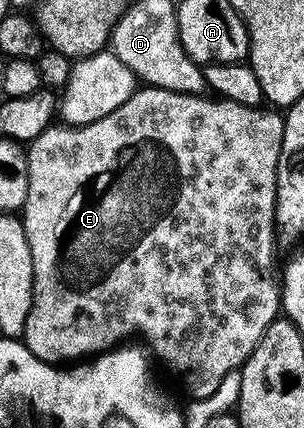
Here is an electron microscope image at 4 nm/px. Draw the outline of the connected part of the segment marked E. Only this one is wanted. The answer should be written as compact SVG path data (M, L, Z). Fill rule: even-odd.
M144 87L144 88L141 88L141 89L140 89L140 90L139 90L139 91L137 91L137 93L136 93L136 94L135 94L135 95L134 95L134 96L132 96L132 97L131 97L131 99L129 99L129 101L128 101L128 102L126 102L126 104L124 104L124 105L123 105L123 106L122 106L122 107L118 107L118 111L114 111L114 115L110 115L110 116L109 116L109 117L107 117L107 118L106 118L106 119L102 119L102 120L101 120L101 121L99 121L99 122L98 122L98 123L94 123L94 124L93 124L93 125L86 125L86 126L83 126L83 127L53 127L53 128L50 128L50 129L48 129L48 130L47 130L47 131L46 131L46 132L44 132L44 134L42 134L42 135L41 135L41 136L40 136L40 138L38 138L38 139L37 139L37 140L36 140L36 141L34 141L34 142L31 142L31 144L29 144L29 145L28 145L28 146L27 146L27 149L26 149L26 152L27 152L27 154L28 154L28 166L29 166L29 167L30 167L30 195L29 195L29 196L28 196L28 198L27 198L27 199L26 199L26 203L25 203L25 204L24 204L24 208L23 208L23 210L22 210L22 220L23 220L23 223L24 223L24 230L25 230L25 231L26 231L26 235L27 235L27 236L28 236L28 242L29 242L29 243L30 243L30 251L31 251L31 252L32 252L32 254L33 254L33 255L34 255L34 303L33 303L33 304L32 304L32 306L31 306L31 307L30 307L30 319L26 319L26 331L25 331L25 332L24 332L24 335L23 335L23 338L22 338L22 341L23 341L23 344L25 344L25 345L27 345L27 347L28 347L28 350L29 350L29 351L31 351L31 353L33 353L33 355L34 355L34 356L36 356L36 357L37 357L37 358L38 358L38 359L42 359L42 360L43 360L43 361L47 361L47 362L49 362L49 363L76 363L76 362L79 362L79 361L80 361L80 360L81 360L81 359L92 359L92 358L95 358L95 357L96 357L96 356L97 356L97 355L103 355L103 354L105 354L105 353L111 353L111 352L112 352L112 350L113 350L113 349L115 349L115 348L117 348L117 347L120 347L120 346L123 346L123 345L124 345L124 344L125 344L125 343L128 343L128 342L131 342L131 341L128 341L128 340L130 340L130 339L131 339L131 337L145 337L145 339L146 339L146 340L148 340L148 345L149 345L149 346L148 346L148 345L147 345L147 348L148 348L148 349L149 349L149 350L150 350L150 353L151 353L151 356L152 356L152 357L153 357L153 358L155 358L155 360L156 360L156 357L157 357L157 359L158 359L158 360L160 360L160 361L161 361L161 363L162 363L162 364L164 364L164 365L165 365L165 367L166 367L166 368L168 368L168 369L169 369L169 371L170 371L170 372L172 372L172 373L173 373L173 375L174 375L174 376L176 376L176 377L177 377L177 379L178 379L178 380L180 380L180 381L181 381L181 383L182 383L182 384L184 384L184 389L185 389L185 391L186 391L186 392L188 392L188 393L189 393L189 395L190 395L190 397L189 397L189 398L191 398L191 400L192 400L192 401L193 401L193 402L195 402L195 401L202 401L202 400L208 400L208 399L210 399L210 398L211 398L211 397L212 397L212 396L214 396L214 395L215 395L215 392L216 392L216 391L218 391L218 387L221 387L221 385L222 385L222 381L223 381L223 379L225 379L225 377L226 377L226 375L229 375L229 374L230 374L230 373L231 373L231 372L234 372L234 371L236 371L236 370L243 370L243 368L244 368L244 364L246 364L246 362L247 362L247 361L248 361L248 360L249 360L249 359L250 359L250 355L254 355L254 351L255 351L255 350L256 350L256 348L257 348L257 347L258 347L258 343L262 343L262 339L263 339L263 338L264 338L264 336L265 336L265 335L266 335L266 331L267 331L267 330L268 330L268 329L269 329L269 327L270 327L270 326L272 326L272 325L273 325L273 323L275 323L275 322L276 322L276 320L278 320L278 318L279 318L279 317L280 317L280 316L281 316L281 313L282 313L282 310L281 310L281 282L280 282L280 281L279 281L279 280L278 280L278 265L277 265L277 269L276 269L276 253L277 253L277 254L278 254L278 242L277 242L277 239L276 239L276 196L277 196L277 195L278 195L278 159L279 159L279 158L280 158L280 156L281 156L281 155L282 155L282 135L283 135L283 134L284 134L284 117L283 117L283 116L281 116L281 114L280 114L280 113L279 113L279 112L276 112L276 111L269 111L269 112L270 112L270 113L267 113L267 111L266 111L266 110L268 110L268 109L267 109L267 108L264 108L264 107L261 107L261 108L259 108L259 109L251 109L251 108L250 108L250 107L246 107L246 106L245 106L245 105L239 105L239 104L238 104L238 103L234 103L234 102L233 102L233 101L225 101L225 100L223 100L223 99L213 99L213 98L212 98L212 97L211 97L211 96L208 96L208 95L201 95L201 96L196 96L196 95L194 95L194 94L175 94L175 93L174 93L174 91L166 91L166 90L160 90L160 89L155 89L155 88L151 88L151 87ZM230 187L234 187L234 189L236 189L236 187L240 187L240 189L242 189L242 193L244 193L244 195L236 195L236 191L234 191L234 195L232 195L232 193L230 193ZM228 195L232 195L232 203L216 203L216 201L220 201L220 197L224 197L224 201L226 201L226 199L228 199ZM176 203L180 203L180 205L214 205L214 207L212 207L212 211L210 211L210 217L212 217L212 215L214 215L214 223L210 223L210 225L206 225L206 223L204 223L204 219L196 219L196 223L194 223L194 229L196 229L196 231L188 231L188 233L194 233L194 235L152 235L152 225L156 225L156 221L158 221L158 227L162 227L162 223L160 223L160 221L162 221L162 219L164 219L164 217L166 217L166 213L168 213L168 211L170 211L170 213L172 213L172 211L174 211L174 209L184 209L184 207L180 207L180 205L178 205L178 207L176 207ZM204 227L212 227L212 231L210 231L210 235L202 235L202 233L204 233L204 231L202 231L202 229L204 229Z

